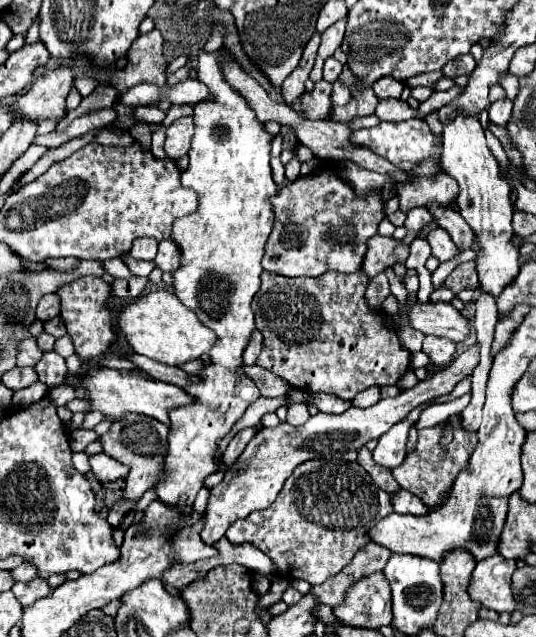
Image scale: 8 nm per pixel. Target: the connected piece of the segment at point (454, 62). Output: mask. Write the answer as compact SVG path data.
M467 53L467 55L459 55L459 57L451 59L451 61L447 61L445 67L441 69L441 73L445 77L453 79L457 75L469 75L473 69L475 69L475 59L473 59L471 53Z

